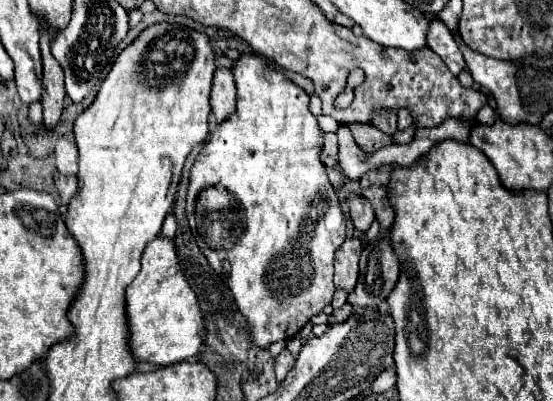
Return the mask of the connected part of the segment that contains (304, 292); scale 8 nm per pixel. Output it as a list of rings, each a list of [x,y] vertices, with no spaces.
[[[242,55],[232,73],[236,79],[236,113],[228,119],[228,123],[222,123],[212,131],[208,143],[196,157],[190,173],[186,213],[190,221],[194,221],[196,197],[206,187],[228,189],[238,197],[238,203],[248,219],[244,237],[232,249],[220,251],[212,251],[202,237],[196,237],[196,243],[214,273],[232,291],[238,311],[250,327],[252,343],[266,349],[274,341],[292,339],[310,321],[310,317],[322,313],[322,309],[332,301],[332,261],[334,251],[346,239],[346,223],[338,197],[318,157],[322,131],[318,129],[316,117],[308,109],[308,93],[288,81],[282,73],[268,67],[264,59],[254,55]]]

